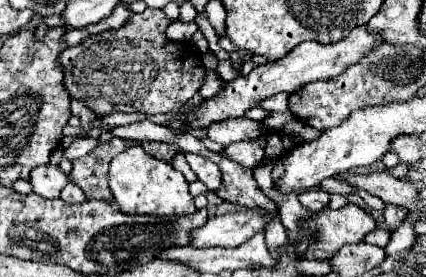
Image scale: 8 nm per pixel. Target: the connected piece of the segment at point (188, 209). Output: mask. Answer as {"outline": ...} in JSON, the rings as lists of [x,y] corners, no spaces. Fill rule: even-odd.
{"outline":[[[131,146],[111,160],[109,186],[123,214],[153,214],[153,216],[187,216],[195,214],[193,196],[187,190],[187,180],[171,164],[151,158],[141,146]]]}

